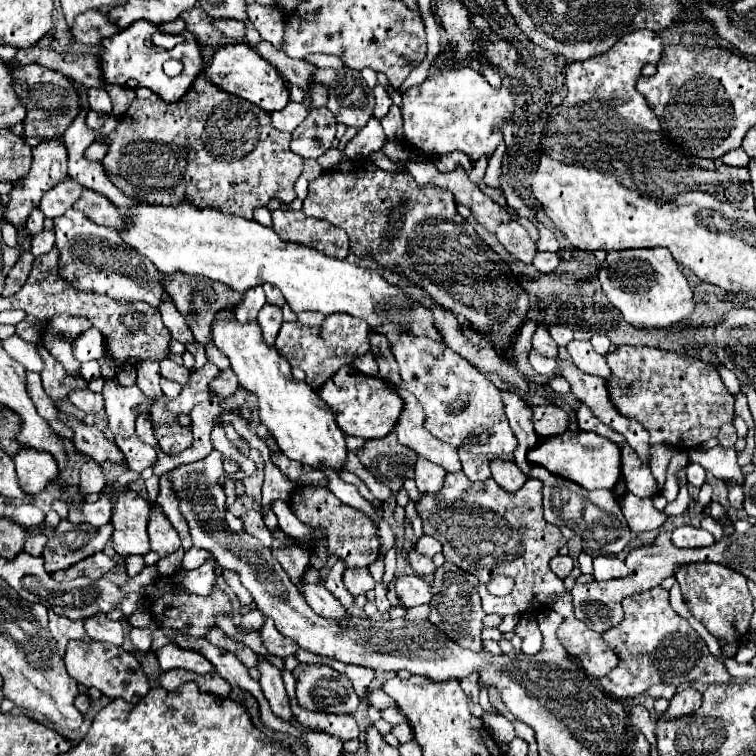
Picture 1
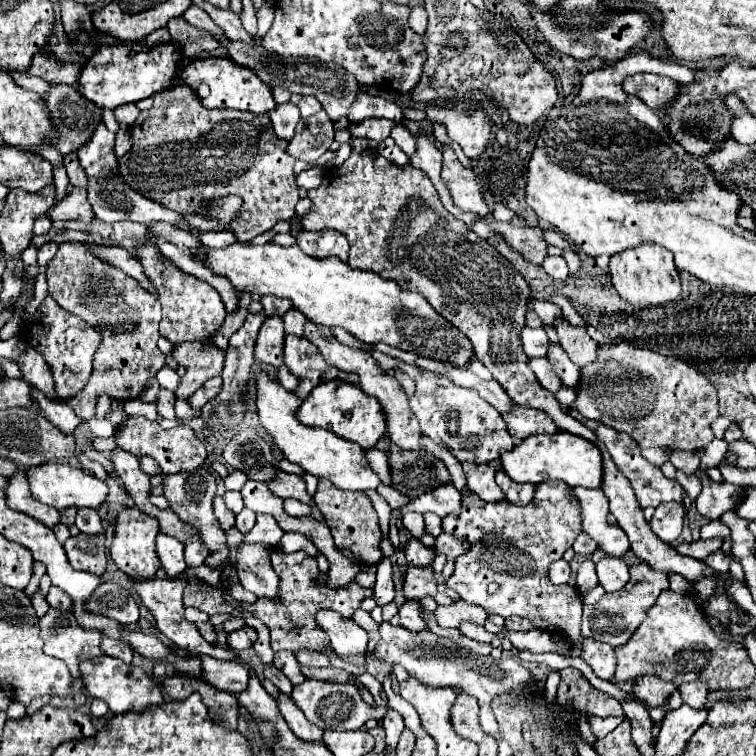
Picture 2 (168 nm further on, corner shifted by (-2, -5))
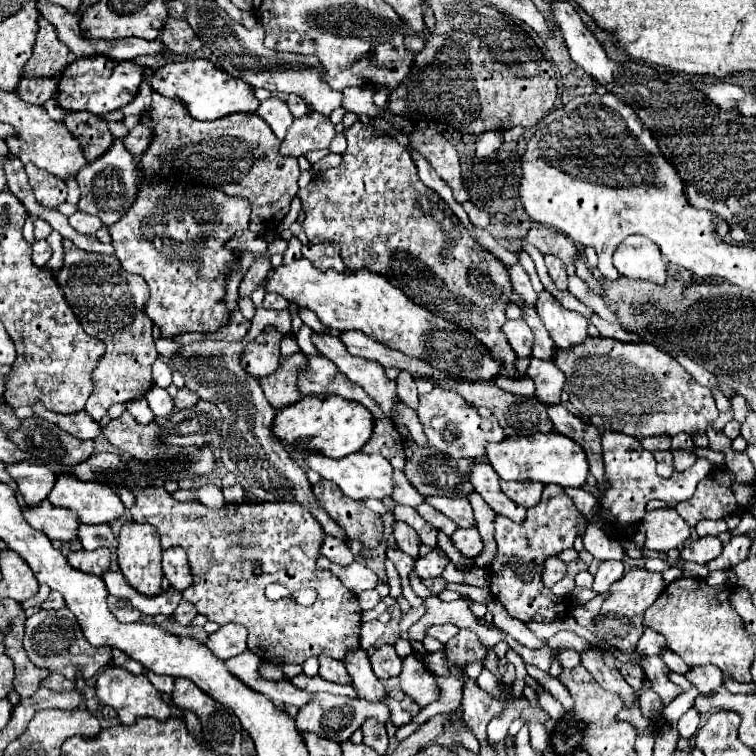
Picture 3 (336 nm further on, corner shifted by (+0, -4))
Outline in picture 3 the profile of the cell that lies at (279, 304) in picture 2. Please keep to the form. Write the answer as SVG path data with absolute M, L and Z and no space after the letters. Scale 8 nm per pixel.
M265 294L265 300L263 300L263 308L273 308L273 310L281 310L281 308L287 308L289 302L285 298L281 298L281 294Z

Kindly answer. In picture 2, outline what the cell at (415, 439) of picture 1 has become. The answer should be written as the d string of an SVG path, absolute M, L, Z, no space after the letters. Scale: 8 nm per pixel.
M311 321L305 323L305 337L321 351L321 355L325 357L327 363L343 369L343 371L353 371L359 375L359 387L367 393L367 395L373 395L379 399L379 403L383 405L385 413L387 413L387 433L389 433L389 439L399 445L401 449L405 451L419 451L419 441L421 441L421 429L419 429L419 421L413 417L411 409L409 409L409 401L407 401L407 395L403 393L399 381L391 375L387 375L375 361L371 355L363 353L363 351L355 351L351 347L345 347L343 343L339 343L331 329L329 327L323 327L323 325L315 325Z

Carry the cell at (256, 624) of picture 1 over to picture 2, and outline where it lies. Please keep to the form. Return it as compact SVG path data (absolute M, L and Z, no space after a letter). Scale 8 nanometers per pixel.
M245 625L245 627L241 627L239 631L229 633L227 643L229 643L229 647L231 647L233 651L241 651L241 649L251 647L251 645L255 643L255 639L257 639L257 631L255 631L253 627Z

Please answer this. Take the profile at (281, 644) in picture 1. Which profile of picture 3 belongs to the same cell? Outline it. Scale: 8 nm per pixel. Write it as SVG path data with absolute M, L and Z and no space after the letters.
M319 656L319 676L337 682L337 684L351 684L349 672L341 660L333 660L329 656Z

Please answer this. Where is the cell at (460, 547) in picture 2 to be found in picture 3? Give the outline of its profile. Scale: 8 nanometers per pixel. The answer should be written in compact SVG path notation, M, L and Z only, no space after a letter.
M461 528L461 530L457 530L453 534L453 544L467 558L475 558L475 556L479 556L483 552L483 538L481 538L477 528L471 528L471 530Z

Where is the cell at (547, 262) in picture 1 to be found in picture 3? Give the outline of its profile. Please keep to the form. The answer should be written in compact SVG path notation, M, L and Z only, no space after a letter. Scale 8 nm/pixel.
M545 256L545 264L549 268L549 276L557 284L559 290L567 290L567 268L557 256Z

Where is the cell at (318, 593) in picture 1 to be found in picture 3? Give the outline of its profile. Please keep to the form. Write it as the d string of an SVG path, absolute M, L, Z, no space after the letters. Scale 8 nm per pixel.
M357 648L355 652L349 652L343 662L345 662L345 668L349 670L349 676L353 678L353 686L357 688L359 698L367 702L381 702L381 694L387 694L387 690L373 674L367 652Z

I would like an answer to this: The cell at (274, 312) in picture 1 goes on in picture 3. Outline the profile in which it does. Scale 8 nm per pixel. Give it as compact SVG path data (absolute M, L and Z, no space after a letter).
M271 326L265 328L249 346L245 346L245 354L241 354L241 366L255 378L269 376L279 366L279 342L281 334Z

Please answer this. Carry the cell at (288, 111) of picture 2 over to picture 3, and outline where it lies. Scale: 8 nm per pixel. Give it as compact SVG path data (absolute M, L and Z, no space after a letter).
M267 98L267 100L263 100L259 104L259 108L255 110L255 114L269 124L269 128L275 132L275 136L279 140L285 138L287 128L293 124L293 116L291 116L287 104L283 100L279 100L279 98Z

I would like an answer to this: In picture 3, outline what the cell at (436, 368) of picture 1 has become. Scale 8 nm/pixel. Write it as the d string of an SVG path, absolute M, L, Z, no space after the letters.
M433 388L431 394L419 396L417 416L423 424L423 432L427 434L429 444L451 458L479 460L485 456L485 444L501 442L505 438L499 422L493 418L489 410L469 406L469 402L465 402L459 394L451 390Z

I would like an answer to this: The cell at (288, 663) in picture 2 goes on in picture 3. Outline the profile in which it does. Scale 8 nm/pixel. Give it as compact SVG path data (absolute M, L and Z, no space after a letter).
M387 696L383 702L385 702L385 704L389 706L389 710L391 710L391 722L393 722L393 724L401 726L401 724L407 724L407 722L411 720L411 714L405 712L405 710L401 708L401 704L399 704L395 698Z

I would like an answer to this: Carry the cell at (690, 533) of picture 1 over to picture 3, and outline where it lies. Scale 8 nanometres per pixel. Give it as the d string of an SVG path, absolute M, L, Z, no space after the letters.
M703 536L695 542L685 544L685 548L681 550L681 558L687 562L697 562L697 564L707 564L713 558L717 558L721 554L723 546L721 540L717 536Z

